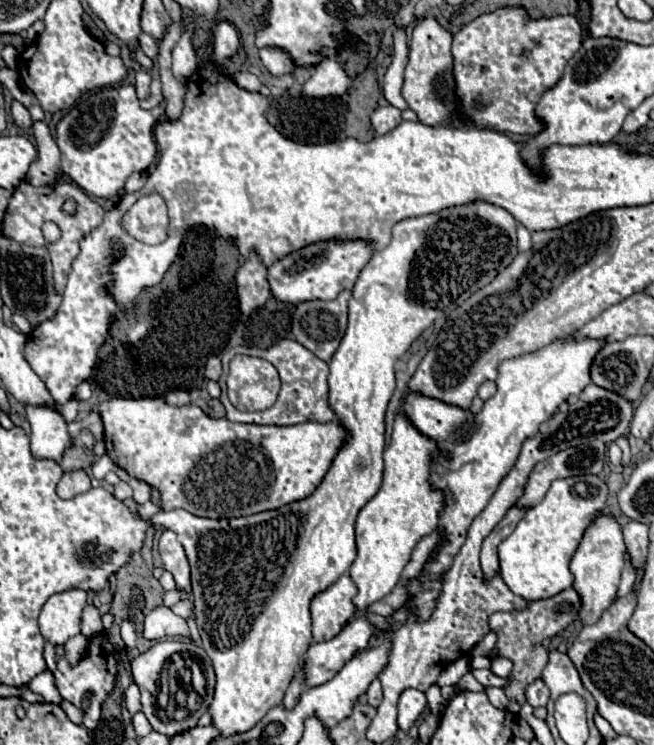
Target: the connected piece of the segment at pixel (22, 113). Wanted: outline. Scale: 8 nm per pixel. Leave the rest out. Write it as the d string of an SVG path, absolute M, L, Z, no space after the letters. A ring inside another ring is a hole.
M13 101L11 103L11 115L13 115L13 119L15 119L15 123L19 125L19 127L23 127L23 129L29 129L31 127L31 117L29 117L29 111L19 103L19 101Z

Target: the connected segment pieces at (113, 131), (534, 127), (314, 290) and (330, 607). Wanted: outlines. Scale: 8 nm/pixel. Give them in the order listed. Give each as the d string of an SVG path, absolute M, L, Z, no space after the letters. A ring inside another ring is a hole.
M123 83L87 93L57 123L55 129L55 141L61 151L63 173L87 195L105 199L113 197L123 189L131 173L143 173L155 161L157 143L153 137L153 129L163 115L165 99L155 109L145 111L139 107L133 83Z
M499 7L485 13L471 23L463 25L453 35L453 77L457 89L457 107L467 115L475 129L495 129L513 135L535 135L543 129L541 119L535 115L537 101L561 79L567 61L581 47L581 25L573 15L531 19L525 7Z
M325 241L313 243L287 255L269 267L271 293L285 303L301 303L313 299L335 299L343 289L353 289L361 269L371 259L373 247L367 241Z
M341 575L331 587L317 593L311 599L311 619L313 619L313 639L327 641L335 637L343 623L355 615L351 599L355 597L357 587L349 575Z

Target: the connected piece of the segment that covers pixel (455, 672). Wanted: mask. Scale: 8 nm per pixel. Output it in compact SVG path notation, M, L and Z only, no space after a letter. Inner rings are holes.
M469 655L461 657L461 659L453 661L453 663L449 663L449 665L443 669L437 685L439 685L439 687L443 687L443 685L457 685L457 681L469 671L469 667L471 667L471 665L469 665Z

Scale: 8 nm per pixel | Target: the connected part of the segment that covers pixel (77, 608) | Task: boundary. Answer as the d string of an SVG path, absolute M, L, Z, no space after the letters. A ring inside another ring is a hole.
M71 589L65 593L55 593L45 601L39 613L41 635L53 645L63 645L79 631L79 617L87 605L87 593L83 589Z

